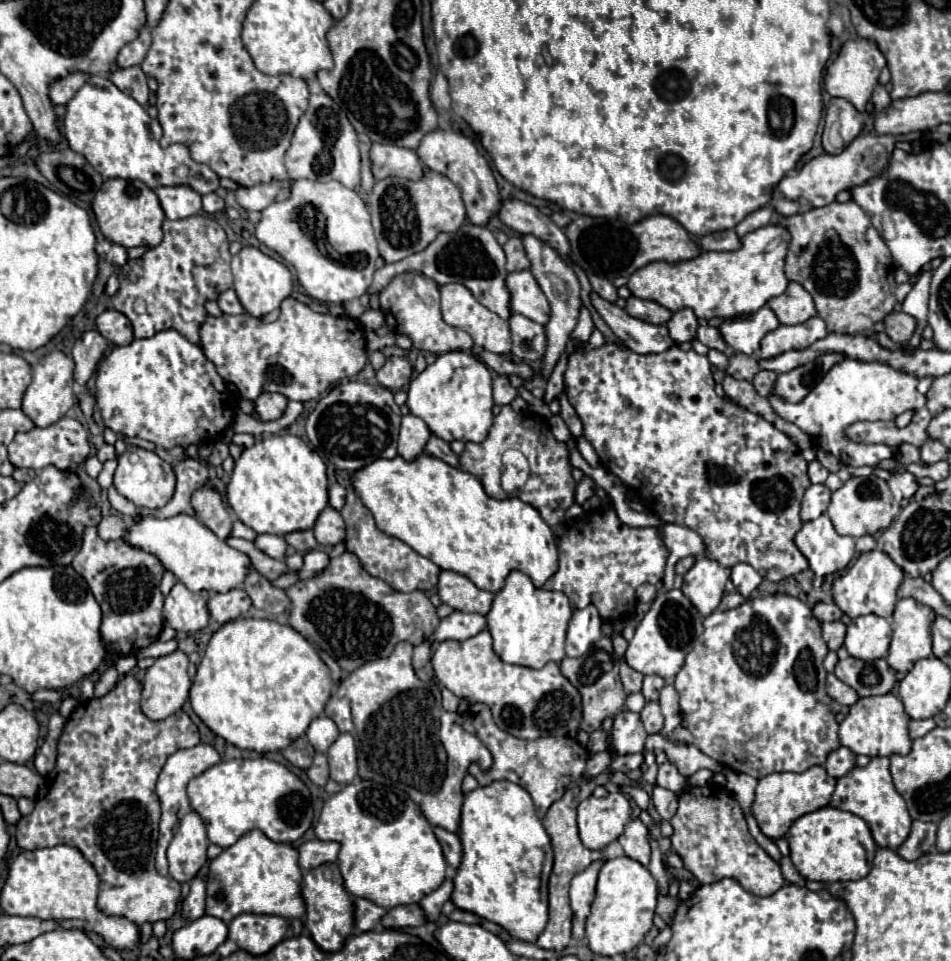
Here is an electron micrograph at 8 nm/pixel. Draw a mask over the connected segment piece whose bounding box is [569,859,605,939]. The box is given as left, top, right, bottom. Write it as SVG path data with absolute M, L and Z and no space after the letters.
M605 859L593 861L583 873L577 873L571 881L571 909L573 909L573 937L581 939L585 935L585 919L589 915L589 905L595 897L595 885L597 885L597 875L603 867Z

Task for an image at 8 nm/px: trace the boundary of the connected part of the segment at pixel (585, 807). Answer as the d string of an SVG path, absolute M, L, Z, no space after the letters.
M611 793L605 799L591 795L577 807L579 835L583 845L591 851L601 851L617 841L629 819L631 807L623 793Z

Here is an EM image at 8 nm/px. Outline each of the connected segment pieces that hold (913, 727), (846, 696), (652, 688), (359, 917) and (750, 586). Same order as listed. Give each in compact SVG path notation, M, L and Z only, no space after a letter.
M933 719L911 721L911 723L909 723L909 735L911 735L911 739L917 739L917 737L927 735L927 733L929 733L933 727L935 727L935 721L933 721Z
M833 673L827 675L827 693L829 693L831 699L835 699L841 705L853 705L859 699L859 695L855 693L855 689L851 689L843 681L839 681Z
M645 677L643 679L643 697L647 701L659 701L659 691L665 687L665 679L663 677Z
M351 897L351 901L355 907L355 927L361 931L371 931L385 915L385 909L379 909L379 905L375 905L373 901L361 897Z
M737 563L733 569L731 569L731 581L735 585L735 591L741 593L745 599L749 599L751 595L755 595L757 587L761 585L763 577L747 563Z

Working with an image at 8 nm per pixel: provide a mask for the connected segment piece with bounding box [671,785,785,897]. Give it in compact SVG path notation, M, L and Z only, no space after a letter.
M719 785L687 787L679 795L679 809L671 819L673 849L699 883L731 877L753 895L769 897L785 885L781 867L751 837L739 803Z

